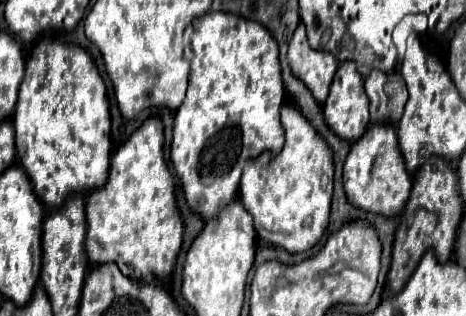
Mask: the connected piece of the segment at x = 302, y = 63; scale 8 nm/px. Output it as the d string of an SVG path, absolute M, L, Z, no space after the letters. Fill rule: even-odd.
M300 22L288 48L288 60L292 72L306 84L316 102L324 102L328 96L328 86L338 68L336 58L326 50L314 50L308 44L306 26Z

